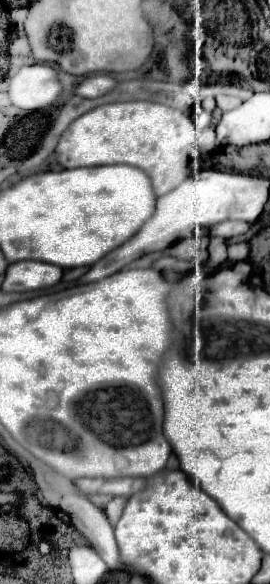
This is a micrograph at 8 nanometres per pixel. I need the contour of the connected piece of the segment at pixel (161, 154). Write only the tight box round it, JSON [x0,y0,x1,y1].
[56,101,198,195]

